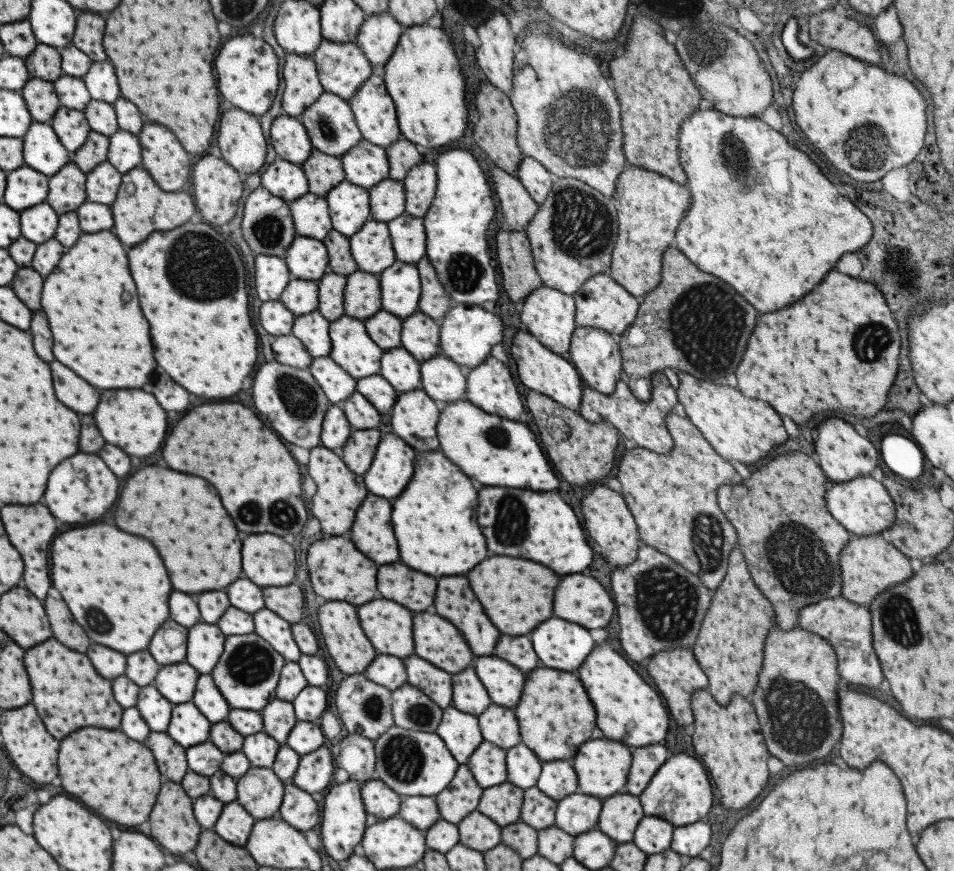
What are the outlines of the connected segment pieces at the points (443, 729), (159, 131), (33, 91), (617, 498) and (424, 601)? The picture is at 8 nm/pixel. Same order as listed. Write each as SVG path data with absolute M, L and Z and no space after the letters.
M452 707L442 710L441 720L434 733L441 738L459 765L466 764L469 755L483 741L477 717Z
M145 124L136 134L141 147L141 163L163 192L179 190L189 176L191 164L177 138L159 124Z
M29 78L19 93L32 120L49 124L57 107L60 106L53 84L46 80Z
M605 485L595 486L586 496L581 498L581 512L583 512L583 526L587 536L599 546L599 554L613 566L631 564L637 555L641 544L638 532L635 532L633 518L625 508L625 502L619 492L610 490Z
M385 564L377 568L377 590L383 598L407 606L413 612L433 604L435 578L409 570L403 564Z

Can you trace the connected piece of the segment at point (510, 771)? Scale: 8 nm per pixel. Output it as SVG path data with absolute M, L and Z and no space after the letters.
M523 744L506 749L505 764L506 782L523 790L533 787L537 783L541 761Z

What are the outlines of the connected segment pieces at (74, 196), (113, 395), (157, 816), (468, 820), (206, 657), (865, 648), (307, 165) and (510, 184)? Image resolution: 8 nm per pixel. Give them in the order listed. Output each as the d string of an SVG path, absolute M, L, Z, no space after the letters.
M70 160L58 172L48 177L48 192L45 203L59 215L75 211L86 201L85 174Z
M105 390L105 392L101 392L99 404L93 412L93 420L105 442L109 442L109 444L121 448L125 454L133 454L133 456L153 454L161 446L165 432L167 432L165 412L159 408L155 398L145 394L143 390L129 390L129 392Z
M163 782L161 784L161 790L157 794L157 800L155 800L155 806L149 814L149 832L151 832L151 838L167 848L171 854L185 854L189 850L193 850L197 844L200 832L203 830L200 824L194 819L192 813L192 800L185 796L185 792L179 788L179 784L173 784L173 782Z
M469 812L469 816L457 823L458 843L484 853L499 844L499 826L490 818L477 812Z
M195 624L187 630L185 662L199 675L210 674L219 660L225 635L213 624Z
M840 594L833 598L826 598L799 609L798 625L806 631L813 632L825 639L830 647L833 647L837 659L837 674L859 686L875 686L881 682L881 670L879 662L873 653L871 628L869 628L871 616L867 606L853 603Z
M312 149L300 166L308 185L308 192L324 198L330 188L340 184L344 180L340 162L339 157Z
M491 166L489 176L493 183L492 194L497 196L497 204L507 228L510 231L524 230L529 219L533 219L538 205L529 197L519 180L501 168Z

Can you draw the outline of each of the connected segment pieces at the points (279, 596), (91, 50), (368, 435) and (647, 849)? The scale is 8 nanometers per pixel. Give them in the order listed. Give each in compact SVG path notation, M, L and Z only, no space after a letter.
M293 584L263 588L263 602L265 608L290 625L298 623L303 616L303 594Z
M97 14L77 16L71 44L86 54L91 62L105 60L105 54L101 48L101 36L103 36L103 20Z
M377 427L351 430L347 441L341 447L341 460L353 474L362 475L369 468L382 434Z
M645 816L639 820L633 833L633 844L646 855L670 848L674 826L666 820Z

